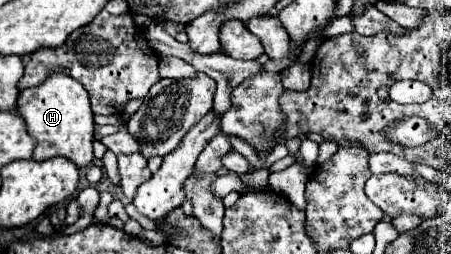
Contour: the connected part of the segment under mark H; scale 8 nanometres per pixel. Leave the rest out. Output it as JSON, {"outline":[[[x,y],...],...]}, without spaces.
{"outline":[[[64,73],[50,75],[42,85],[24,89],[16,101],[16,115],[26,123],[28,135],[34,137],[40,145],[50,145],[56,149],[34,149],[34,161],[46,161],[52,157],[66,157],[76,163],[78,169],[88,167],[94,159],[92,141],[94,141],[94,121],[90,111],[90,99],[86,89],[72,77]]]}

